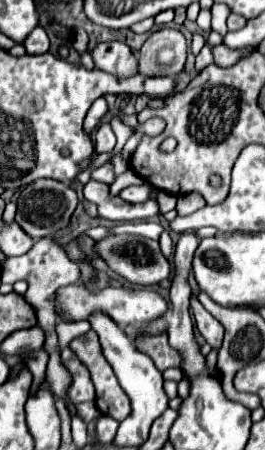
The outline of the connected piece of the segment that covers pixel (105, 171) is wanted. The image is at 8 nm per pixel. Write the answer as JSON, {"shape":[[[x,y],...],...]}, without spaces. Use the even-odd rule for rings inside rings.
{"shape":[[[104,163],[100,169],[92,171],[92,179],[94,181],[100,181],[100,183],[106,183],[106,185],[112,185],[114,179],[116,179],[116,175],[112,171],[112,165],[110,163]]]}

